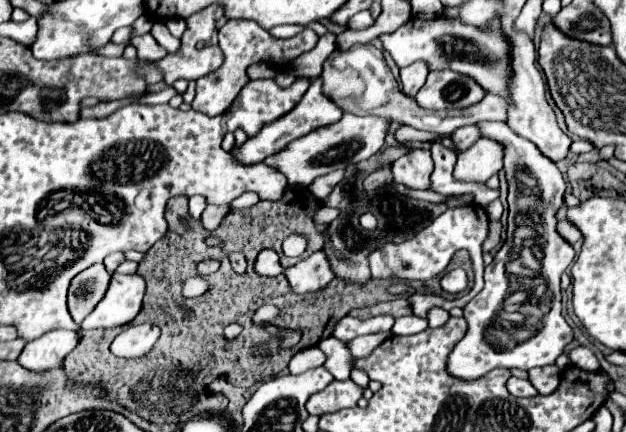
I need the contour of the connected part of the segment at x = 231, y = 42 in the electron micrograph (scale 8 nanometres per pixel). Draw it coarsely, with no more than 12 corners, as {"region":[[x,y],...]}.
{"region":[[254,20],[218,30],[224,64],[196,80],[194,110],[220,116],[250,82],[248,66],[282,72],[316,46],[304,28],[278,40]]}

